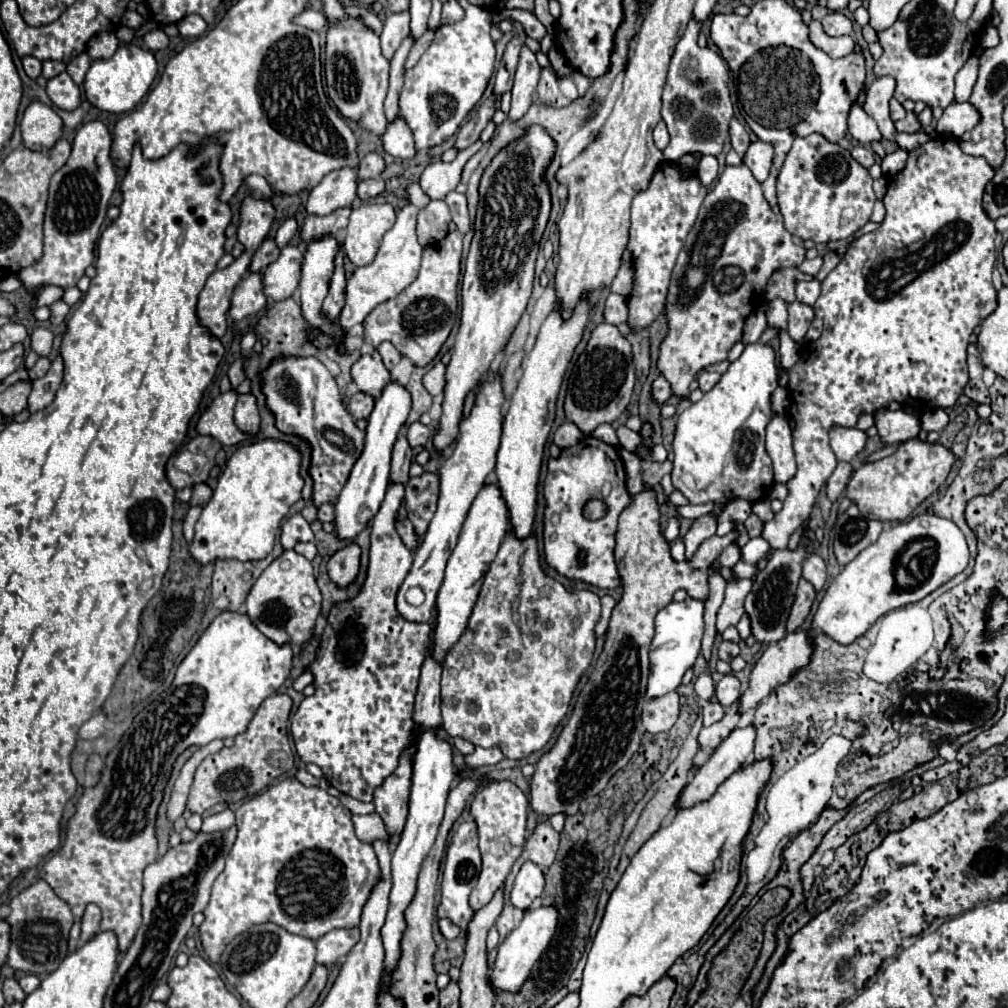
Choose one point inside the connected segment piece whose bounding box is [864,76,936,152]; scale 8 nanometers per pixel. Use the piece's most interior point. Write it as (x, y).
(878, 94)

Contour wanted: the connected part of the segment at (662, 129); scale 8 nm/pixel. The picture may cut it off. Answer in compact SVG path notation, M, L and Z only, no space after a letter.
M658 122L658 126L654 128L654 142L660 150L664 150L668 146L668 140L670 140L670 134L666 130L666 124L664 122Z

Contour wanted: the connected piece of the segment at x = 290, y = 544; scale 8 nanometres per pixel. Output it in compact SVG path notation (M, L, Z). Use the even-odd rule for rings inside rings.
M294 514L282 524L280 542L284 550L294 548L298 542L312 542L312 540L314 540L314 534L310 530L310 524L302 518L302 514Z

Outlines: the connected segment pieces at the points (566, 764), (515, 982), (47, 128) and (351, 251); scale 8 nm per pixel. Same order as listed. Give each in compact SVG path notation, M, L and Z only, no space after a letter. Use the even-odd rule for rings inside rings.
M646 488L632 496L630 504L620 514L618 532L616 532L616 550L614 550L618 574L620 578L624 578L620 580L624 582L622 584L624 592L622 592L620 602L612 610L604 650L598 656L598 662L594 666L594 672L590 674L588 684L582 688L578 696L578 704L574 706L570 720L562 728L556 744L536 764L536 772L530 782L530 810L536 814L536 822L544 822L546 818L554 814L566 814L566 816L576 814L582 800L596 796L608 784L608 780L618 770L622 770L630 762L630 758L636 754L640 746L640 738L646 732L642 726L642 706L646 702L646 684L648 684L648 674L650 674L648 648L654 636L654 616L662 606L672 602L672 596L678 588L684 588L690 598L706 598L708 596L708 568L710 564L716 562L720 552L730 542L734 542L734 536L736 532L730 532L724 538L713 535L702 542L690 560L676 562L670 556L670 542L660 532L660 510L656 502L656 492L652 488Z
M540 906L536 910L526 910L524 912L524 918L522 918L520 926L514 928L510 932L510 936L498 946L496 964L494 964L494 970L492 970L492 976L490 976L494 990L514 992L524 984L532 966L538 962L542 952L548 948L552 936L556 934L558 918L560 918L560 914L558 914L556 906Z
M32 102L20 122L24 146L46 152L62 136L62 118L46 104Z
M360 204L352 210L346 228L344 250L354 266L374 260L382 236L394 226L396 212L390 204Z

